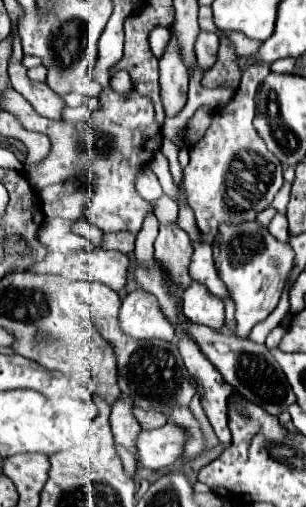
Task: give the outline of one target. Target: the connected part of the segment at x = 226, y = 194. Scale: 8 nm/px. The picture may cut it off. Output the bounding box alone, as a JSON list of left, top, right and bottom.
[182,64,284,236]

